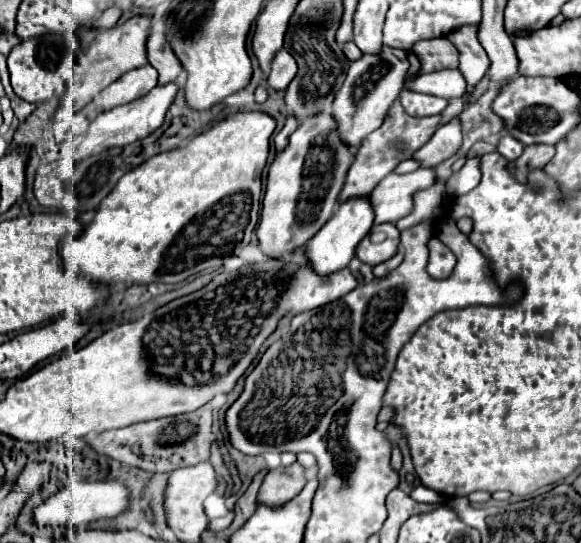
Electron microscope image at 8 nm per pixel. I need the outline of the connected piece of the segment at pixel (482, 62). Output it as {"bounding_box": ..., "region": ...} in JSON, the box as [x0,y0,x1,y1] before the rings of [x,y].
{"bounding_box":[448,25,488,97],"region":[[[464,25],[448,35],[460,53],[460,73],[466,79],[466,91],[462,97],[470,97],[478,81],[488,71],[488,55],[478,41],[478,25]]]}

